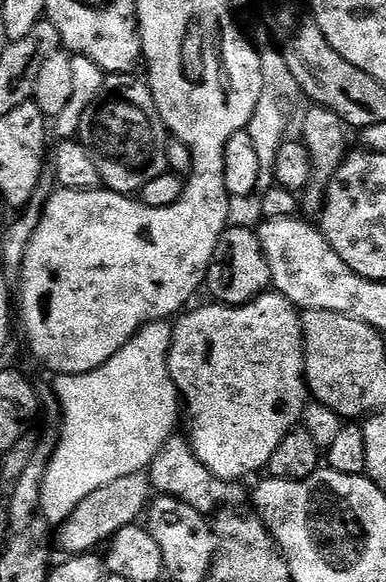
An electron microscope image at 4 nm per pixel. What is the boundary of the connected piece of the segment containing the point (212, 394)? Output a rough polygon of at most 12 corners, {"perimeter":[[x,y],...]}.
{"perimeter":[[264,293],[174,324],[211,475],[266,468],[308,406],[303,324]]}

